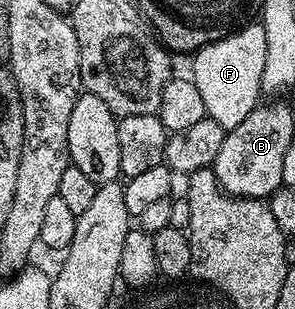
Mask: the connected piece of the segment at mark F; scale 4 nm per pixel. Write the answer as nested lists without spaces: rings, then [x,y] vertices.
[[[259,22],[247,24],[232,36],[212,39],[199,52],[194,53],[195,65],[189,72],[202,100],[206,117],[228,129],[238,126],[261,103],[262,71],[265,70],[265,30]]]

